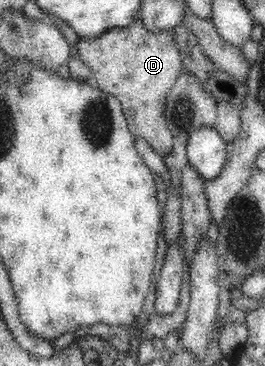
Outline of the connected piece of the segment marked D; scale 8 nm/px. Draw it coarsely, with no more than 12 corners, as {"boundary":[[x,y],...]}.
{"boundary":[[140,19],[76,46],[133,136],[166,159],[166,98],[184,66]]}

